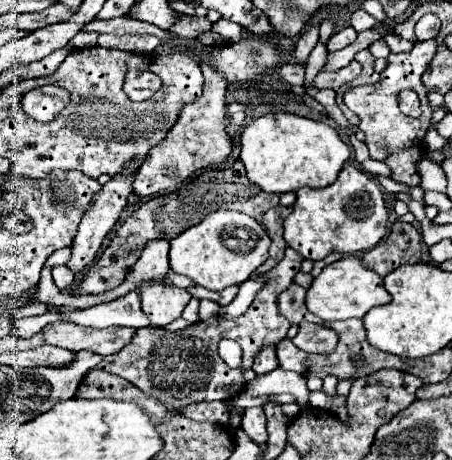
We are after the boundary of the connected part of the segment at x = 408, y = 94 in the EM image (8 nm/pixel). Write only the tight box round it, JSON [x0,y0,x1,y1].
[399,91,419,117]

